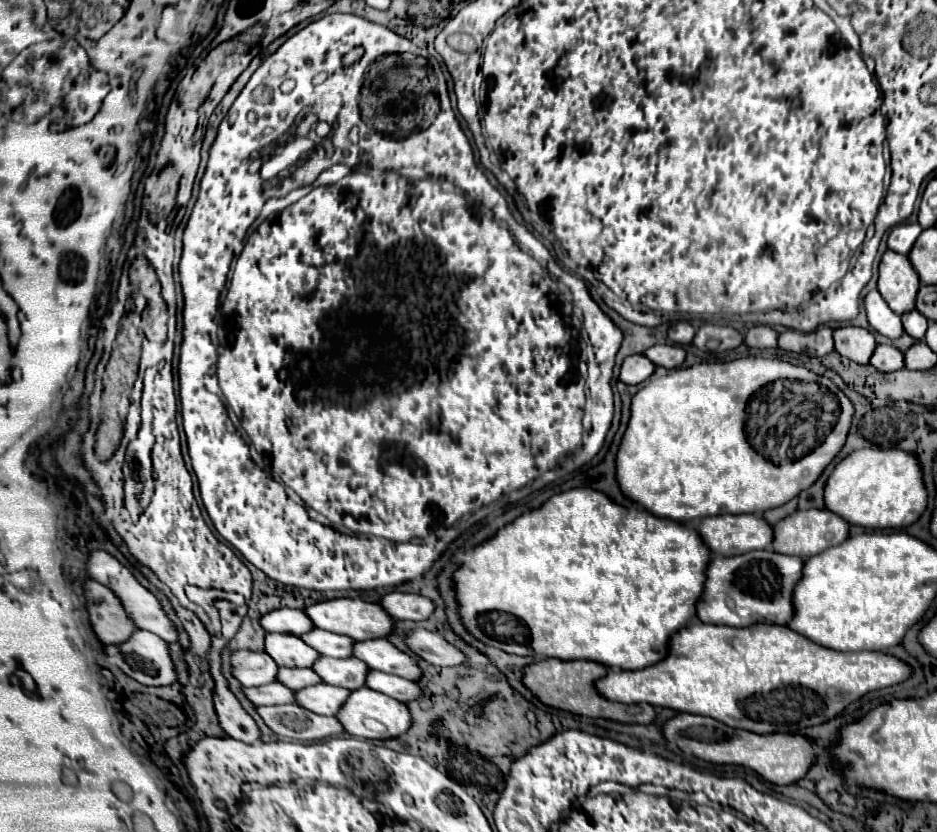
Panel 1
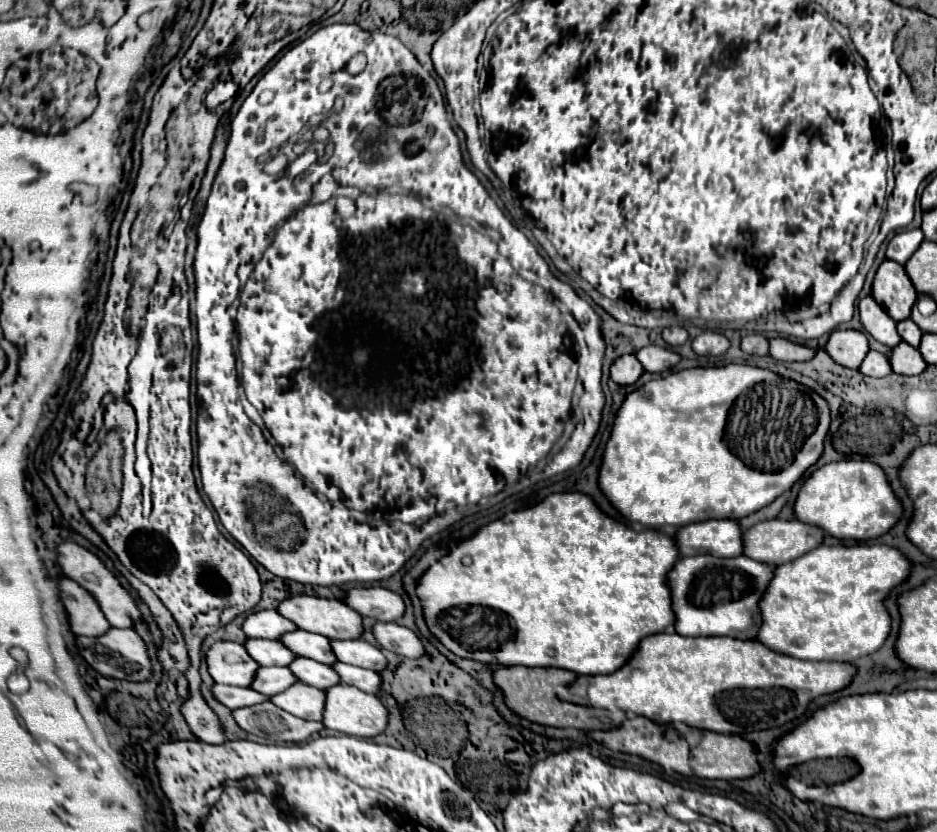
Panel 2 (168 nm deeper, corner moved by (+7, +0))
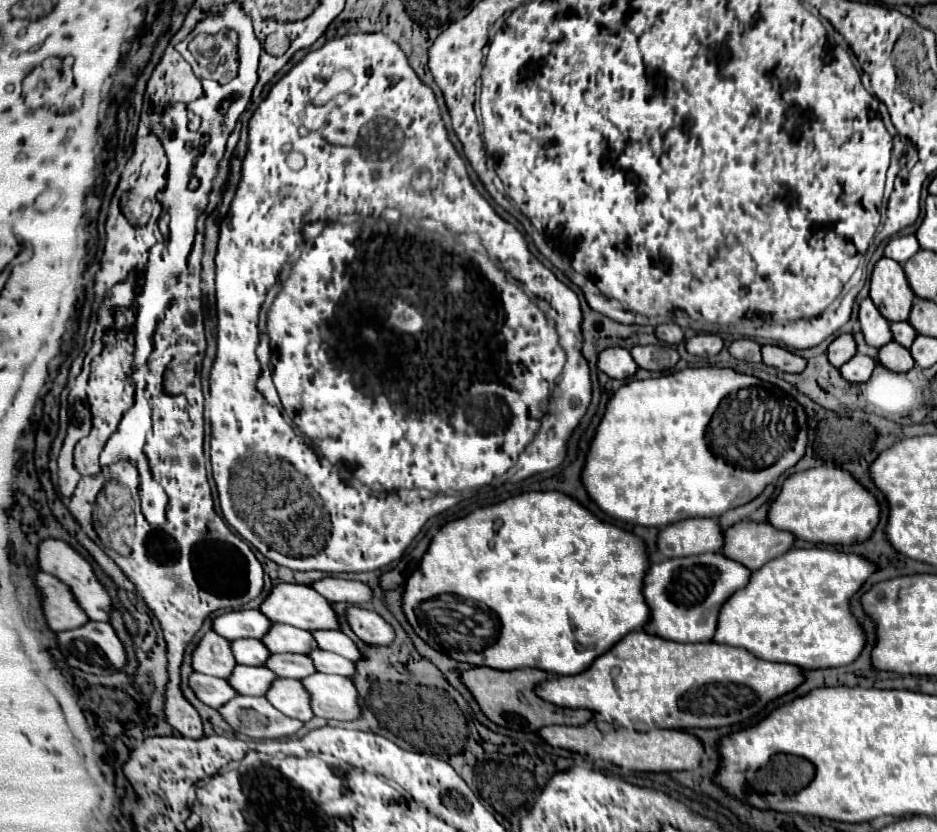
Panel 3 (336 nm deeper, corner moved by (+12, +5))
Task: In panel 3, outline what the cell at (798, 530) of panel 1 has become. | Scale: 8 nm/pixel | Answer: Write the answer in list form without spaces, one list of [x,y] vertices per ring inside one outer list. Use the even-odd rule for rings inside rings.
[[[739,521],[723,535],[725,547],[721,553],[733,561],[739,561],[751,571],[757,571],[767,561],[787,553],[797,539],[793,533],[775,529],[771,523],[755,521]]]

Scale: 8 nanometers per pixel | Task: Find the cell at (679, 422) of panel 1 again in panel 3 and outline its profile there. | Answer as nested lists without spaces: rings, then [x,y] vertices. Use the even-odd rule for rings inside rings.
[[[693,367],[693,369],[683,369],[671,375],[661,375],[653,379],[643,379],[643,381],[631,381],[623,385],[609,401],[607,413],[597,427],[597,433],[591,441],[589,453],[587,453],[587,463],[583,467],[581,479],[583,485],[589,493],[589,497],[599,505],[601,511],[607,515],[627,521],[627,523],[639,523],[645,527],[665,527],[669,523],[675,523],[677,519],[687,519],[687,517],[721,517],[725,511],[735,509],[739,505],[745,505],[753,501],[757,495],[763,493],[767,485],[779,479],[787,469],[791,469],[795,463],[799,463],[805,455],[807,449],[807,413],[805,407],[799,405],[791,395],[775,387],[773,383],[761,381],[759,377],[737,373],[727,367]]]

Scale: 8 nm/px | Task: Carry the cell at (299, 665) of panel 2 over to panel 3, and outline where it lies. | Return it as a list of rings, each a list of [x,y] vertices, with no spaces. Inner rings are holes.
[[[283,653],[283,655],[271,655],[269,663],[265,663],[271,671],[275,671],[279,677],[291,677],[291,679],[305,679],[313,675],[317,669],[307,655],[293,655],[293,653]]]

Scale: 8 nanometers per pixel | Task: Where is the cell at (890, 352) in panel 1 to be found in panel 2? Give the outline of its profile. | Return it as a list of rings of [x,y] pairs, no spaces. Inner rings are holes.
[[[870,350],[864,358],[864,362],[860,364],[858,372],[862,372],[864,376],[872,376],[872,378],[884,378],[892,372],[892,368],[890,368],[890,362],[888,362],[886,356],[882,356],[880,352]]]

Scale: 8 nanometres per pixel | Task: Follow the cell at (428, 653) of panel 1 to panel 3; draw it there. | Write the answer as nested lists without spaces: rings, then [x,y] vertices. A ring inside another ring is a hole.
[[[349,607],[347,621],[349,621],[353,633],[357,633],[359,639],[365,643],[389,645],[395,639],[393,627],[375,611],[369,611],[363,607]]]

